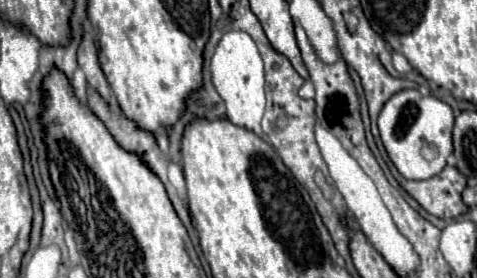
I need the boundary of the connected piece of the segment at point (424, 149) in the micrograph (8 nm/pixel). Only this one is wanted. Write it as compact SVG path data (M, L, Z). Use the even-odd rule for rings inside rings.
M401 90L387 100L379 114L379 134L389 160L409 180L429 180L439 174L453 154L453 110L435 96L421 96L419 90Z

